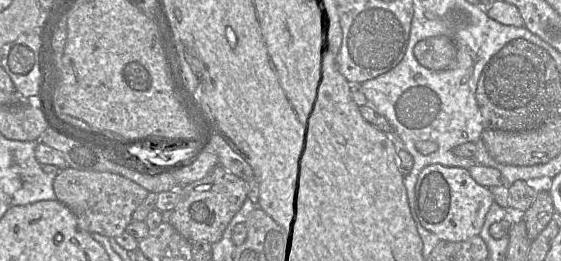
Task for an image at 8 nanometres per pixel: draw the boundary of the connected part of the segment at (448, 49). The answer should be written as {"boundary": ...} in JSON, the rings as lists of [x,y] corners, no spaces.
{"boundary":[[[444,36],[419,41],[414,47],[414,55],[422,66],[432,71],[451,69],[457,62],[456,46]]]}

